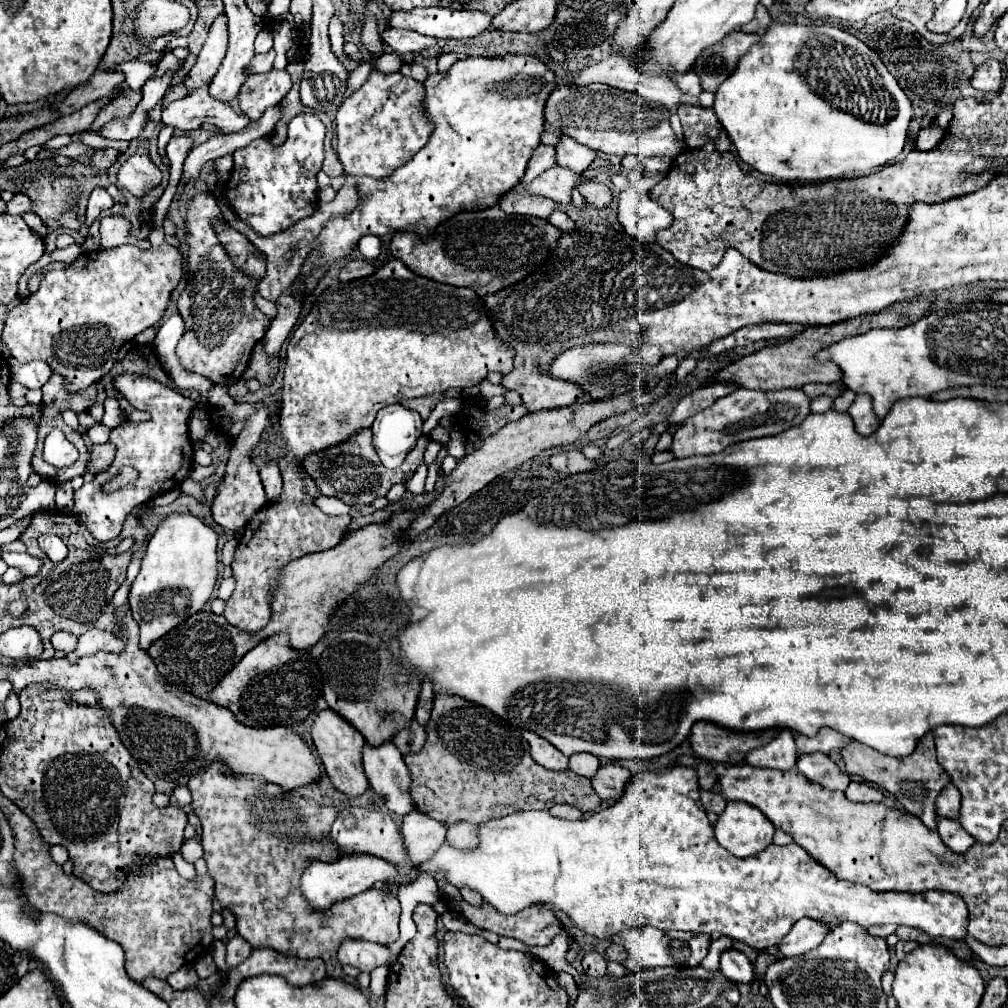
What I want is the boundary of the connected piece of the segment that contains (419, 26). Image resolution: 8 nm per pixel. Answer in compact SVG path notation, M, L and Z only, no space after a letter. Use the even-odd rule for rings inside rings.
M442 7L414 9L408 13L392 13L392 27L410 29L436 39L468 39L484 31L492 31L492 15L480 11L456 11Z

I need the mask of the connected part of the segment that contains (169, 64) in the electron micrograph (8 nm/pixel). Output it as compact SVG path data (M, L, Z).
M168 52L163 57L163 60L158 66L158 69L156 72L150 77L150 79L156 77L156 76L162 76L166 72L170 71L176 71L183 66L184 62L182 60L179 60L177 57L173 55L173 53Z

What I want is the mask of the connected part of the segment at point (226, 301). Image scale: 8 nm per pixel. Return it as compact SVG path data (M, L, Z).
M202 191L196 193L192 199L188 199L186 203L186 243L188 243L188 281L186 287L182 291L182 295L178 297L178 313L184 319L186 325L186 333L180 339L178 347L176 347L176 355L182 363L182 367L190 373L198 373L208 377L214 385L222 385L228 387L234 381L240 379L240 375L246 371L248 367L248 359L252 355L254 345L264 337L266 327L270 325L270 317L264 315L256 303L254 303L254 295L256 295L256 285L258 281L246 273L242 273L240 269L234 267L232 259L228 257L226 247L218 241L218 233L216 229L212 229L214 221L218 219L218 223L224 223L222 211L214 199L214 195L210 191Z

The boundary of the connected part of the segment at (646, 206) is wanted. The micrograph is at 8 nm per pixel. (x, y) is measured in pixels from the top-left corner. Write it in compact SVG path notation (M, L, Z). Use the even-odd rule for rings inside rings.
M636 173L632 175L630 187L618 195L618 221L628 235L638 241L650 241L654 233L672 223L672 215L650 199L650 187L660 181L662 175Z

